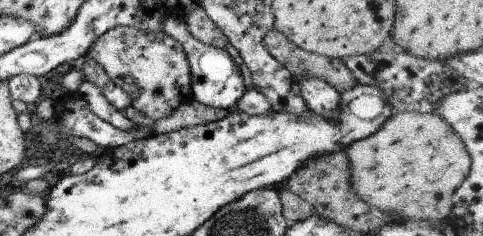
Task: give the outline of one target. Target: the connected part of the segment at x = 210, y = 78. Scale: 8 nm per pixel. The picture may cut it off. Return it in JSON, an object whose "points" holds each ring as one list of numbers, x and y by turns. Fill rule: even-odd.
{"points":[[166,16,161,21,162,32,168,37,171,37,175,42,180,44,186,56,190,70,190,91,195,102,201,103,206,107,213,107,223,110,228,110,232,105,237,104,237,101,245,94,246,84,242,79,240,70,237,68,236,57,227,54,227,51,217,47,212,47,198,40,195,40,187,30,187,25,181,18,175,16]]}

